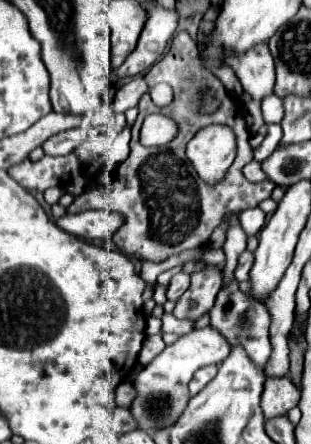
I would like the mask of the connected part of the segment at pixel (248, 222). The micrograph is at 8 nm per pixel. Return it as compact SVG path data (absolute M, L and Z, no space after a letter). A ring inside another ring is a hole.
M246 209L246 211L240 211L238 213L238 219L240 219L240 225L242 229L246 231L246 235L258 235L260 229L264 227L266 223L266 215L262 209Z

